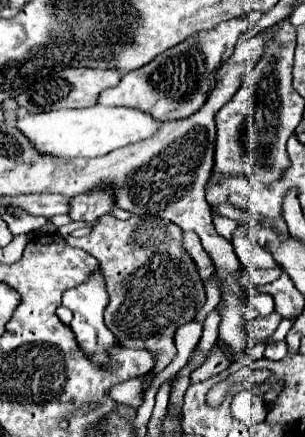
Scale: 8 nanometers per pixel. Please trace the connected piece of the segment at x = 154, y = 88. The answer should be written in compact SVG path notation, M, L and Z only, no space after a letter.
M242 16L236 20L228 20L224 24L218 24L208 32L198 32L196 36L190 36L188 40L168 48L168 52L162 52L160 56L156 56L144 68L136 68L136 72L124 74L118 86L108 88L98 96L98 104L140 108L152 114L160 122L186 118L204 104L204 100L208 98L210 90L216 84L214 80L216 70L222 66L226 58L232 56L238 38L246 30L248 30L248 20Z

